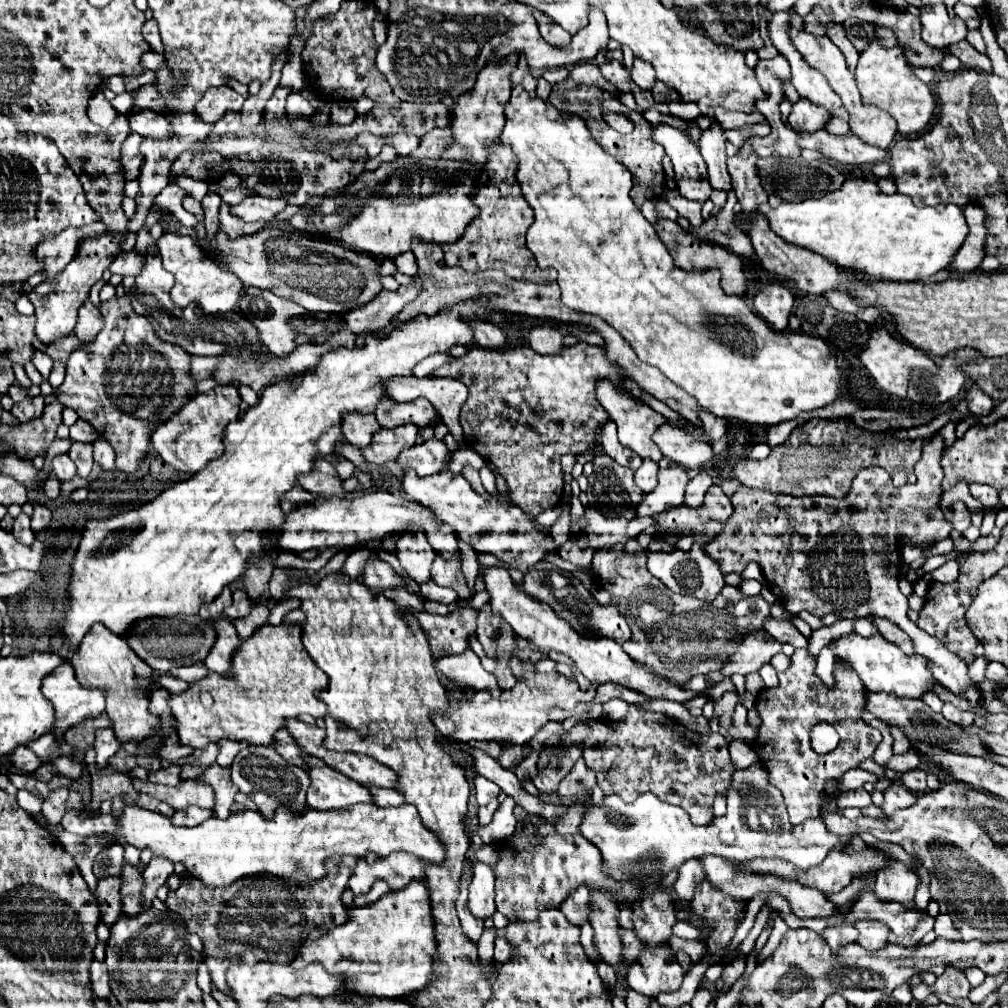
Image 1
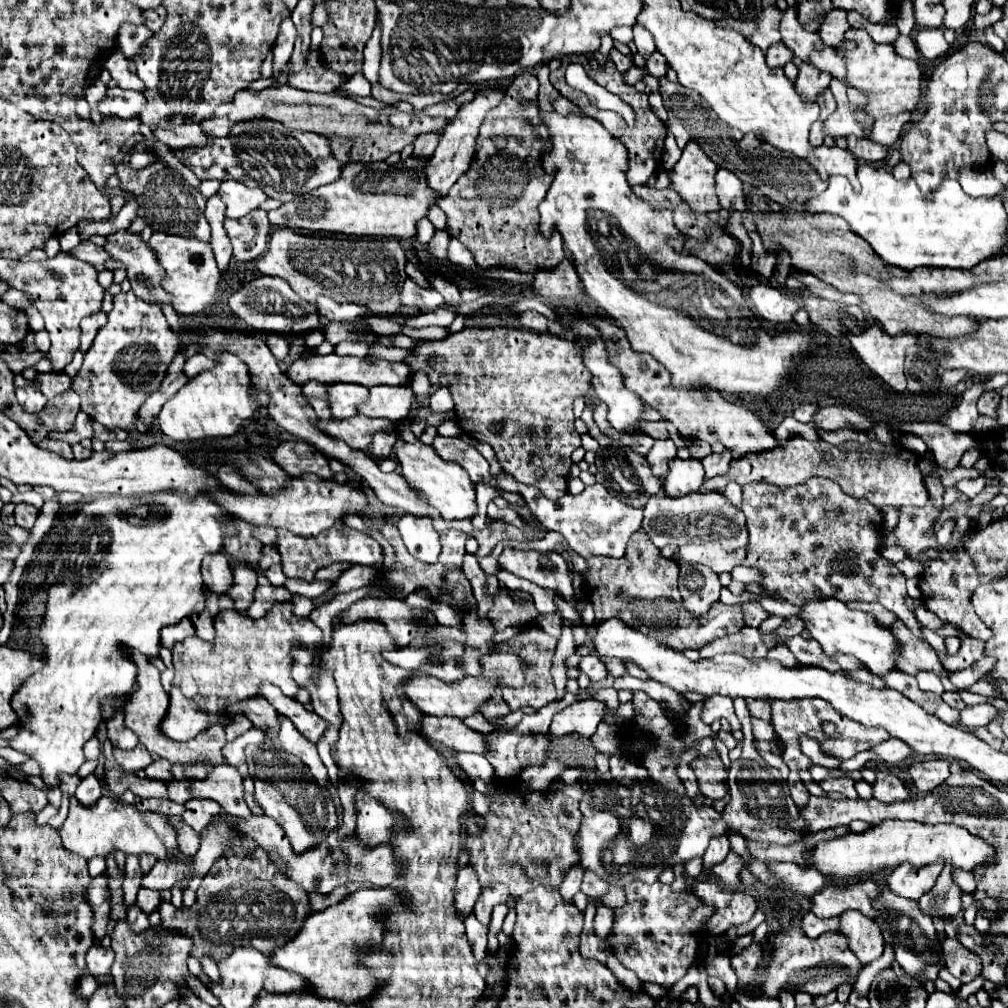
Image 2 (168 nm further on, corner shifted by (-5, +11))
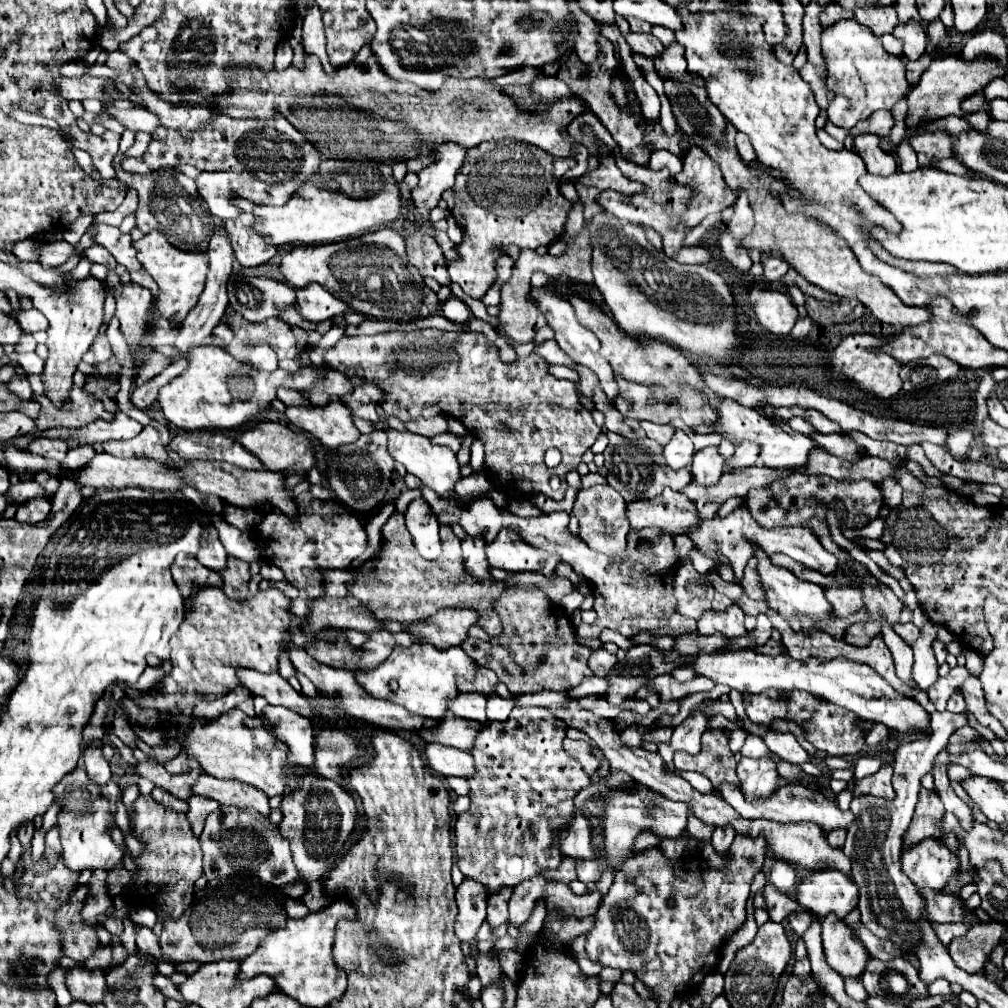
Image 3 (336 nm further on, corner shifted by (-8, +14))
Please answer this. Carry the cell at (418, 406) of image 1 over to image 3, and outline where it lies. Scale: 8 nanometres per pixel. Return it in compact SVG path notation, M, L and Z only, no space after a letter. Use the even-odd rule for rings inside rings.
M362 384L362 386L354 388L352 394L344 394L344 398L340 398L340 402L344 402L344 406L348 406L354 416L370 420L370 422L378 422L380 416L376 412L376 404L378 404L380 396L382 396L382 390L378 386Z

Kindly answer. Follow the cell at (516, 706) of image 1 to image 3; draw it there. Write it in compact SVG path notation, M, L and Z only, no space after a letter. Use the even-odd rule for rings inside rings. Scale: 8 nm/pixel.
M412 644L410 648L394 648L394 652L370 672L356 670L356 682L360 682L360 686L364 686L374 698L390 700L424 718L440 718L448 710L448 702L458 696L458 674L466 680L474 680L476 674L476 662L466 656L460 646L438 650L432 644ZM390 680L398 682L396 692L390 690Z

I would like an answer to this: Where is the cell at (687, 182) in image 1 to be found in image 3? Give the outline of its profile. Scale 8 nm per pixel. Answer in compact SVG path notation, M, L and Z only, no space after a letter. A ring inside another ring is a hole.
M691 146L683 158L683 170L674 177L674 182L679 185L692 185L692 198L688 202L688 208L684 212L684 216L672 216L670 218L670 228L676 228L678 224L684 224L686 228L694 228L698 226L708 214L716 214L722 212L724 208L728 208L736 202L736 196L732 194L732 190L726 186L726 182L722 176L718 165L697 146Z

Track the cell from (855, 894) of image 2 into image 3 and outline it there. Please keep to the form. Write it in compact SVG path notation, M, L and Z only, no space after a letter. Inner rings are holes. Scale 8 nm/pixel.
M838 870L814 872L802 878L794 892L796 902L820 918L828 914L844 918L858 904L858 886Z

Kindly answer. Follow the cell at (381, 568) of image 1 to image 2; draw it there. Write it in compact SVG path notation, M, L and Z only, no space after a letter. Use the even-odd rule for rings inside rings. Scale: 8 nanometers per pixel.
M335 523L325 533L319 533L317 537L309 537L309 539L287 533L285 529L277 529L277 531L279 531L277 551L281 553L283 573L287 577L301 577L307 581L313 581L313 575L317 569L327 567L327 565L337 563L337 561L349 561L349 563L359 563L359 565L375 565L381 559L381 551L383 551L383 547L373 537L369 537L361 531L355 531L355 529L347 527L345 523Z

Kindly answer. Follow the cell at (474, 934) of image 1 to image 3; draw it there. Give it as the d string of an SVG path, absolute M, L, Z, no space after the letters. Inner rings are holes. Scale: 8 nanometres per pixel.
M480 952L478 956L474 956L476 958L476 964L478 964L476 966L476 974L478 974L480 982L482 982L482 988L486 988L490 984L498 984L500 982L500 976L502 976L500 964L496 960L492 960L490 954L492 952L488 952L488 954Z

